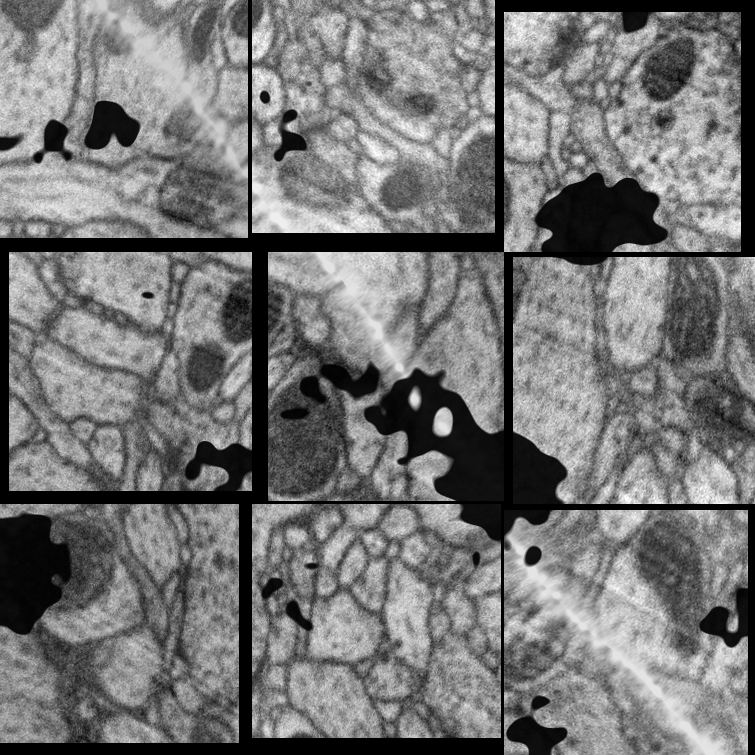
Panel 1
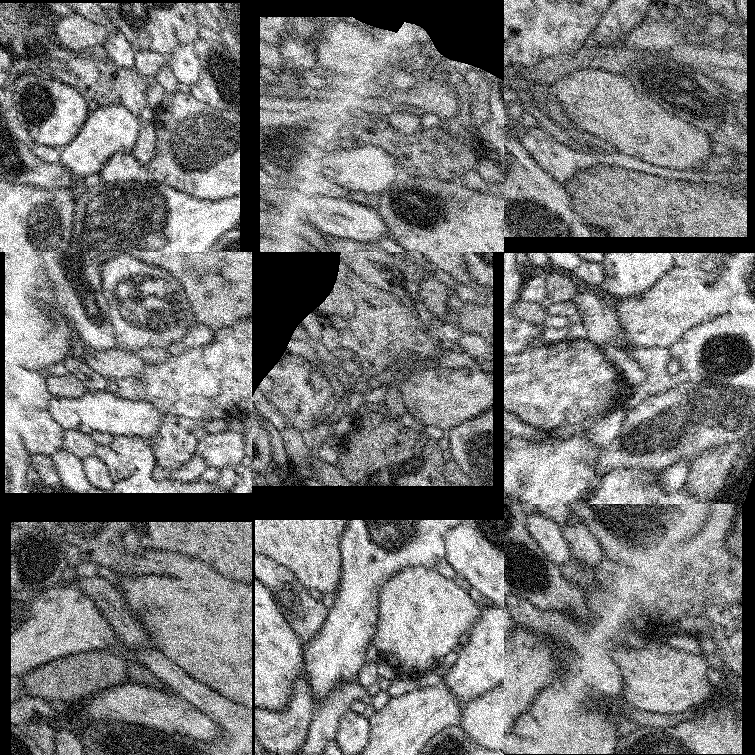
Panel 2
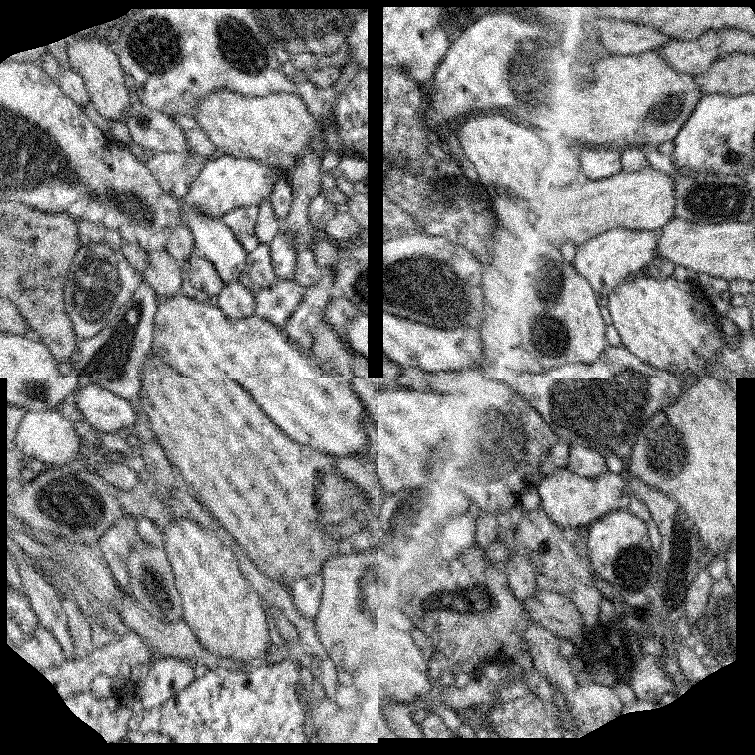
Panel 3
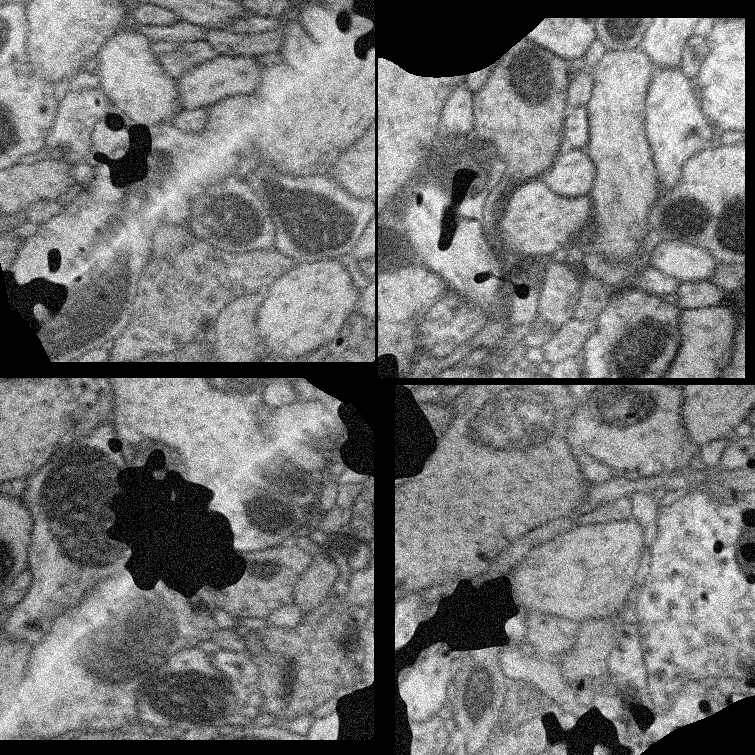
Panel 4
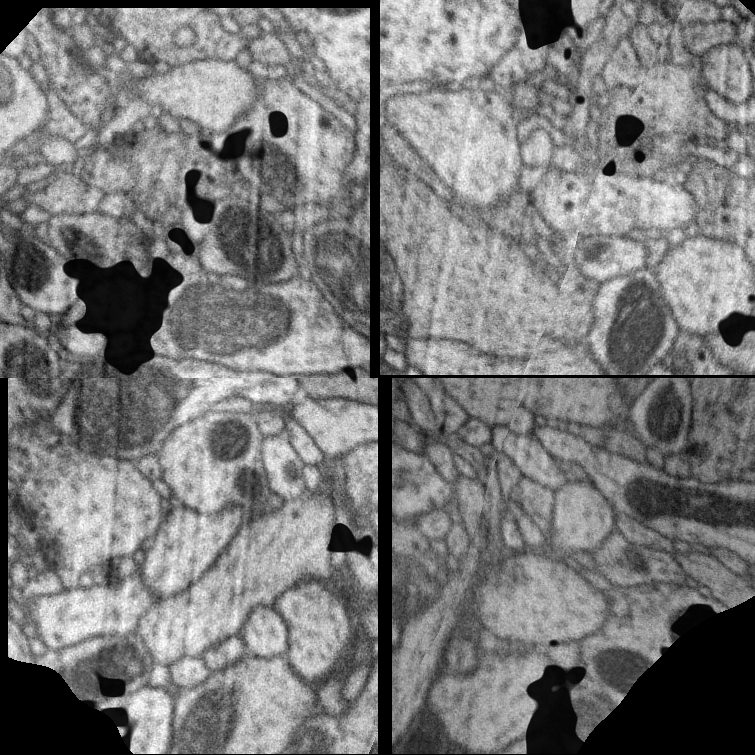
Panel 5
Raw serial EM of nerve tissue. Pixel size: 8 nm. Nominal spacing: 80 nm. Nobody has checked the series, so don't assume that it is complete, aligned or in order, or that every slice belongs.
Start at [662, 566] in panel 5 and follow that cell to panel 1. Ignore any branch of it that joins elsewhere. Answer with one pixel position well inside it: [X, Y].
[414, 733]

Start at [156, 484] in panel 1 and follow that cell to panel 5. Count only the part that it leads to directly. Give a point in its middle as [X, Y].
[264, 632]

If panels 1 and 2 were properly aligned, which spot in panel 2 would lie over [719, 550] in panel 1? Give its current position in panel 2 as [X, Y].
[435, 159]

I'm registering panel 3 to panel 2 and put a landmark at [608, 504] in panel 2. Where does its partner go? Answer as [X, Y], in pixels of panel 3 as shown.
[460, 304]

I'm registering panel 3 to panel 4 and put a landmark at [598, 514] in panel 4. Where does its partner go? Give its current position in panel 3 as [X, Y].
[275, 607]

